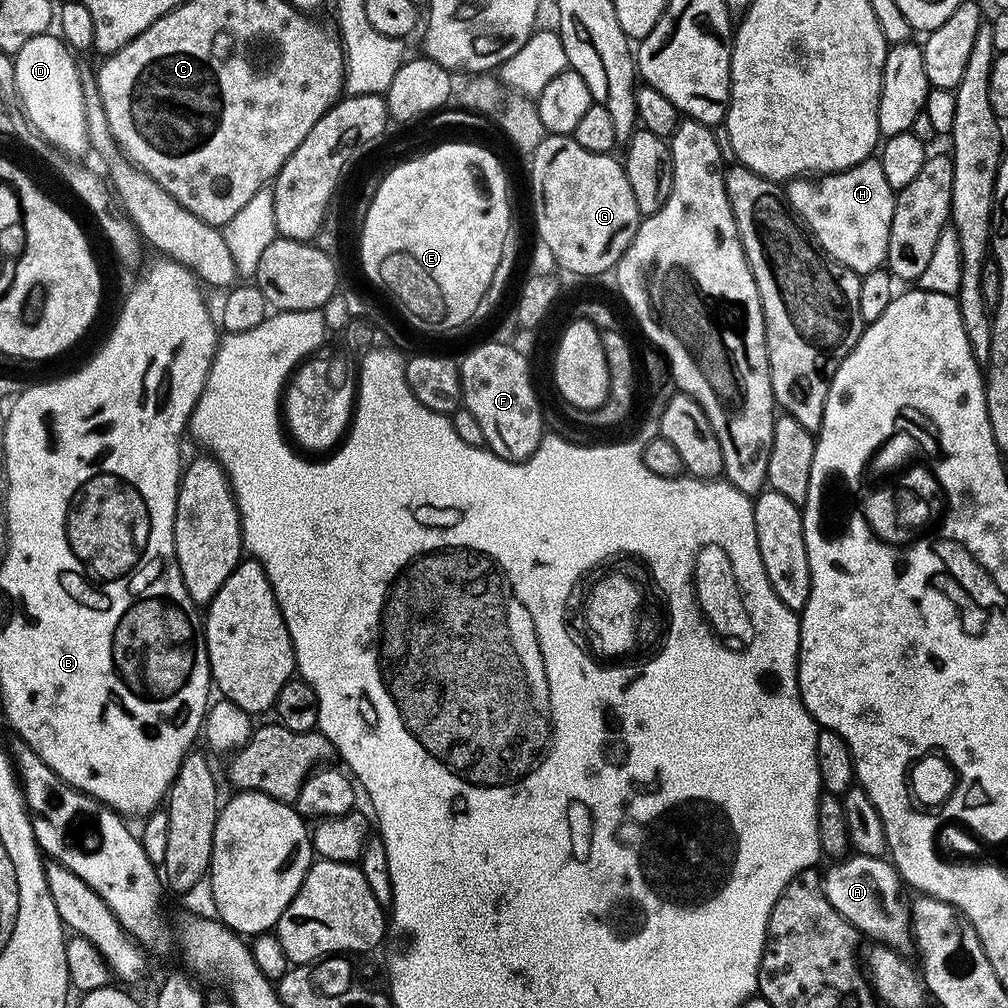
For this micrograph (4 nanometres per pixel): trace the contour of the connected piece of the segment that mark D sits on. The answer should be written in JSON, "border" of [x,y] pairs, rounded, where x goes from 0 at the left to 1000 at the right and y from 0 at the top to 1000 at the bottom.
{"border":[[[56,34],[30,38],[22,50],[14,54],[14,77],[20,106],[28,122],[52,146],[67,155],[79,155],[88,150],[87,126],[83,120],[83,100],[79,98],[80,68],[75,67],[76,57]]]}

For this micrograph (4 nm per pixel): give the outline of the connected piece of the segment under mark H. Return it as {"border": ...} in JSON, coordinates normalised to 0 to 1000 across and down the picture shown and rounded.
{"border":[[[862,157],[846,167],[823,171],[813,177],[791,177],[780,183],[786,209],[798,219],[806,237],[835,264],[850,272],[865,270],[881,257],[883,216],[887,216],[889,190],[879,181],[872,158]]]}

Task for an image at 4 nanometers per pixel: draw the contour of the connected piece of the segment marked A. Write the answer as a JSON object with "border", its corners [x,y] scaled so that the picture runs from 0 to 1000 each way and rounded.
{"border":[[[850,846],[822,857],[825,858],[816,864],[814,877],[827,903],[848,919],[856,930],[867,931],[866,934],[892,944],[902,943],[907,935],[904,929],[904,900],[895,889],[895,874],[888,858],[876,850]]]}

